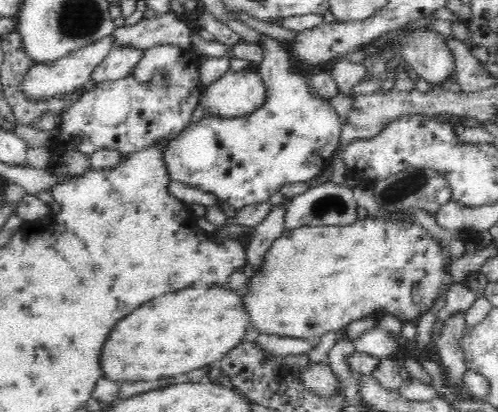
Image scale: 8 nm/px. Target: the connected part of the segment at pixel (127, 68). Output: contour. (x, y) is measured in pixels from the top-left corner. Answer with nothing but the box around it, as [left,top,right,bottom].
[91,46,144,83]

